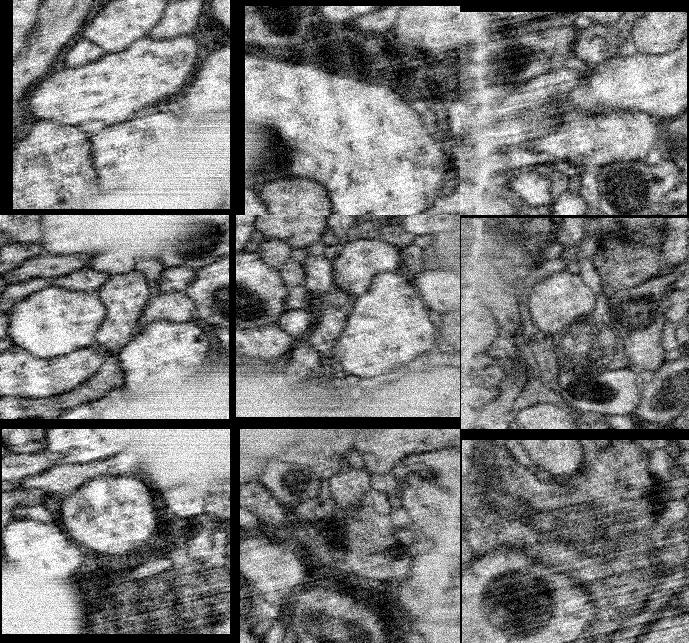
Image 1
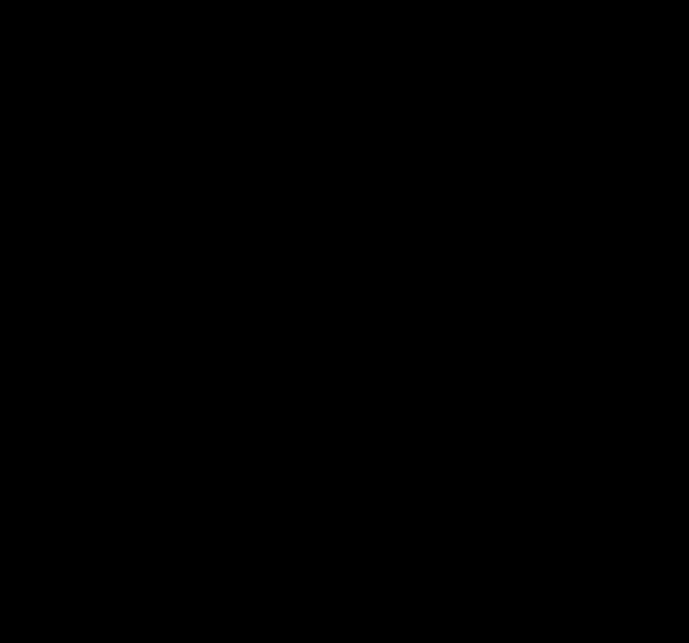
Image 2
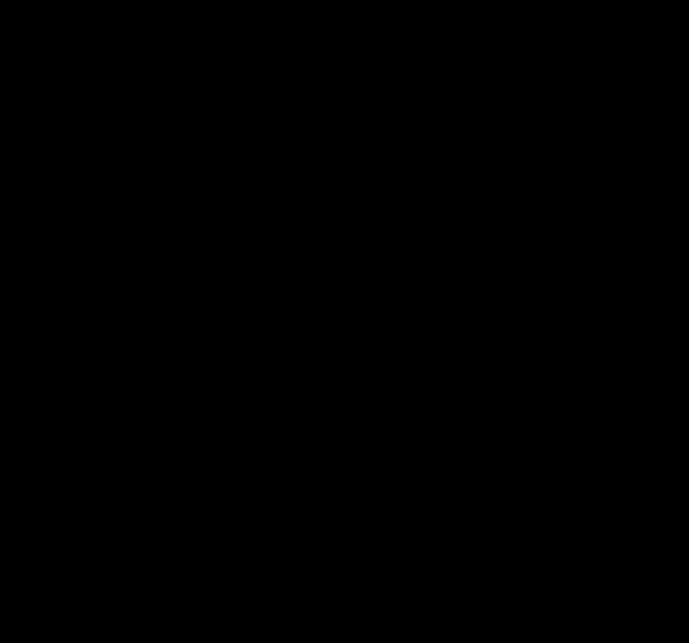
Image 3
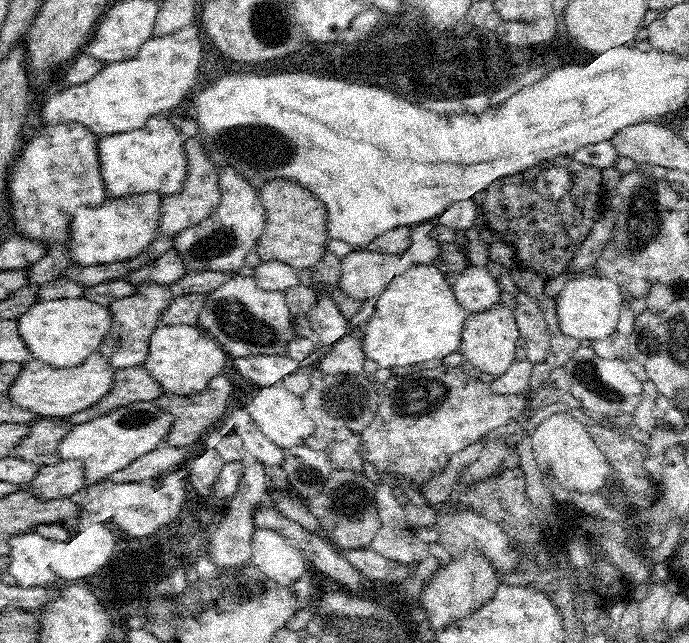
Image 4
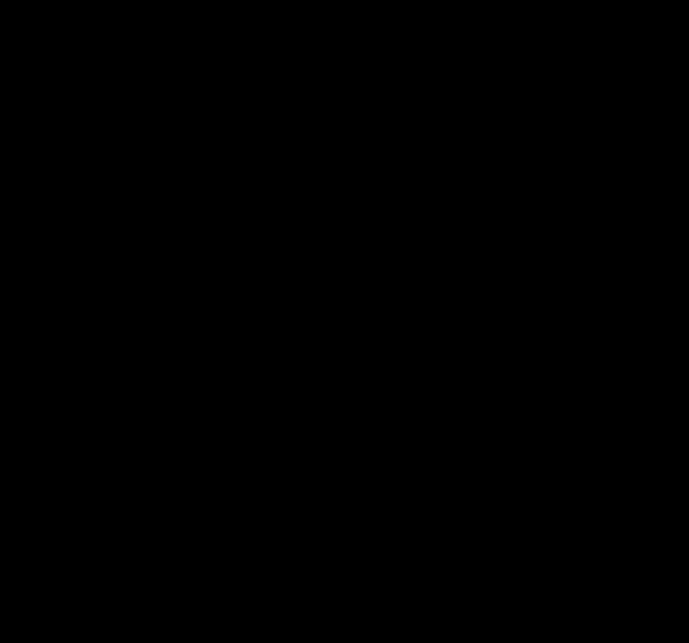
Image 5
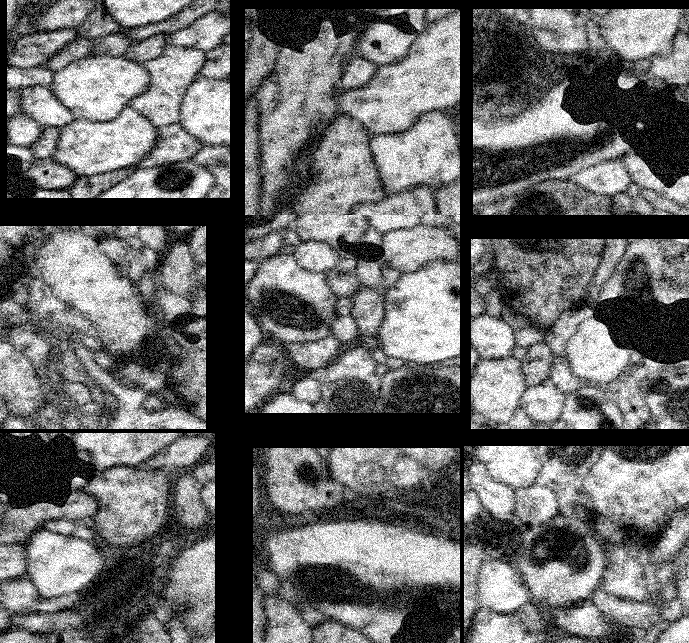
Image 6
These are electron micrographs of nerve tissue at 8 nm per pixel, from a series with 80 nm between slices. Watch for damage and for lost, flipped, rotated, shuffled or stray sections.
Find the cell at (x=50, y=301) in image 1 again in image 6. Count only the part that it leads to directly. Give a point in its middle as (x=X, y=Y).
(x=97, y=89)

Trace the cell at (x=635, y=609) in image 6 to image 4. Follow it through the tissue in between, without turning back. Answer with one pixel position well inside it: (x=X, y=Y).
(x=370, y=566)

